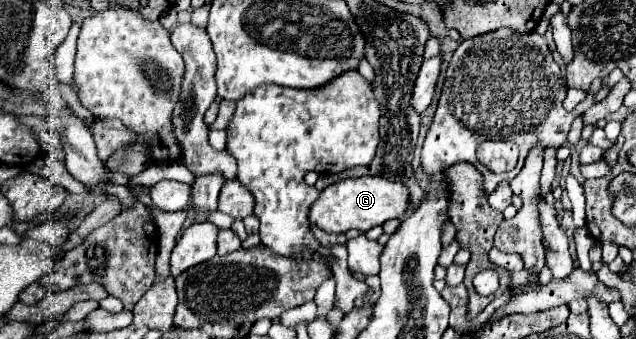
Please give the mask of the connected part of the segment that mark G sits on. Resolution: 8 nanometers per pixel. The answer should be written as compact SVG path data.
M362 176L362 178L348 178L324 188L318 200L312 204L308 220L310 224L318 226L324 232L342 234L348 230L368 232L374 226L384 224L390 218L402 218L408 210L408 188L400 182L392 182L378 176Z

